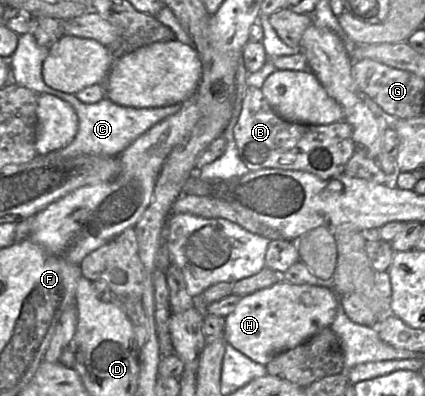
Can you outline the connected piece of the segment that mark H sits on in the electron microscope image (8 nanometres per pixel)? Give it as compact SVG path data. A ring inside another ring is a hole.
M280 280L270 287L241 297L232 313L225 317L223 337L226 342L256 363L268 364L277 354L290 350L326 327L337 314L339 296L333 289L321 285L296 285Z

